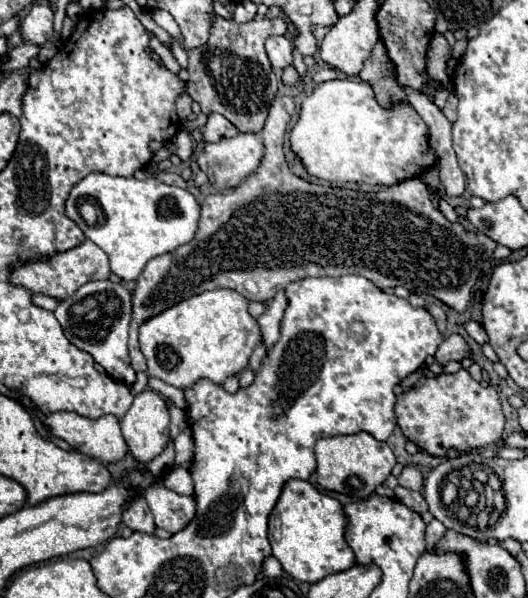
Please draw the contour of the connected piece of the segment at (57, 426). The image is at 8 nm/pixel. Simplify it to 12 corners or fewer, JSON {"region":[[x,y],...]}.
{"region":[[53,412],[55,438],[101,462],[121,460],[127,444],[115,416],[99,420]]}

